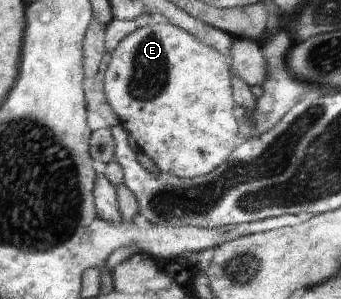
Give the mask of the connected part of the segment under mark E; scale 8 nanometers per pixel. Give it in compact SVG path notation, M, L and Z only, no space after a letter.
M167 21L138 27L111 52L103 81L106 100L138 144L137 150L142 150L160 172L192 180L210 174L230 158L239 141L228 62L215 48Z

